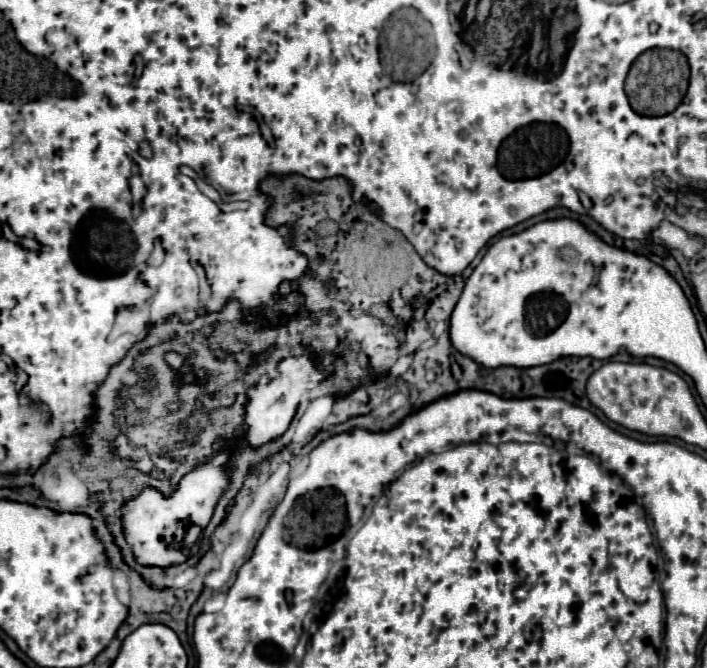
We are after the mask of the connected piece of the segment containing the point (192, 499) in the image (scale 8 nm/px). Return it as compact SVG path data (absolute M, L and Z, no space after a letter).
M218 438L214 444L212 444L212 456L204 462L204 464L198 464L192 472L184 474L184 478L178 482L176 490L170 494L170 496L164 496L158 488L152 488L152 486L144 486L136 498L130 498L122 504L120 508L120 520L122 520L122 532L126 536L126 542L132 546L132 552L134 552L134 558L138 564L142 566L158 566L158 568L168 568L168 566L178 566L182 562L186 562L184 554L176 548L170 548L176 540L176 534L178 532L184 532L188 526L200 526L200 528L206 528L212 514L214 514L214 508L220 500L220 496L228 490L228 484L230 484L230 476L228 476L228 464L232 462L232 456L234 456L234 450L238 448L236 442L230 442L226 438Z

